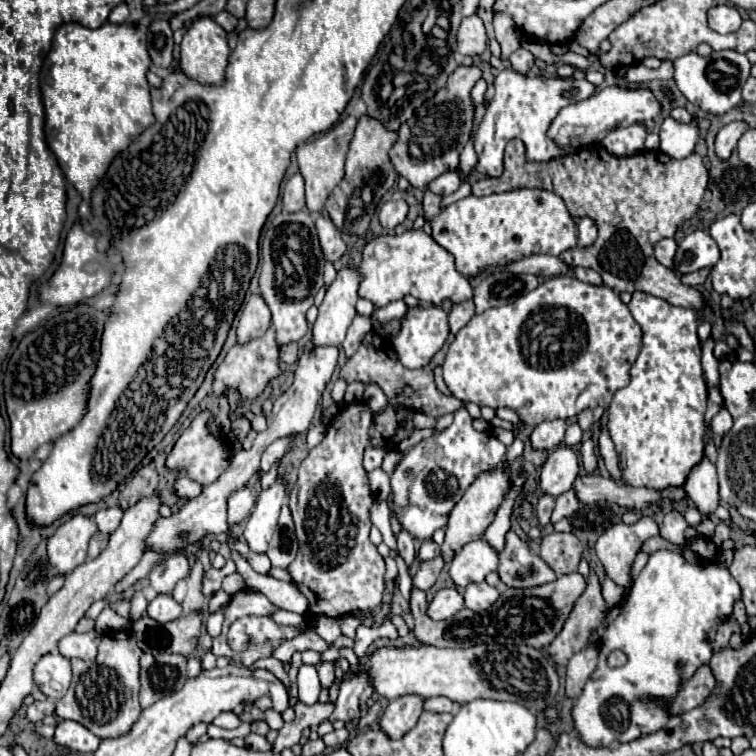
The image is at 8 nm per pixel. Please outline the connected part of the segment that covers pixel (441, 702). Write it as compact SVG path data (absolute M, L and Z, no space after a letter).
M443 696L429 698L429 700L425 700L425 710L429 710L429 712L453 712L453 702L449 698L443 698Z

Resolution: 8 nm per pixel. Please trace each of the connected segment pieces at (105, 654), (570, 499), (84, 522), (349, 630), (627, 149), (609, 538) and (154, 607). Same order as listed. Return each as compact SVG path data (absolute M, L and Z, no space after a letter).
M131 632L105 634L101 638L99 654L95 660L89 660L89 662L83 662L79 658L71 660L73 680L67 694L61 700L57 700L55 714L63 720L81 722L99 738L115 738L115 736L127 734L141 712L141 706L139 706L141 654L143 652L137 646L137 640L131 636Z
M571 488L569 492L557 496L557 504L555 504L555 510L553 510L551 522L555 524L555 522L561 520L561 518L569 518L569 516L573 516L573 514L579 510L579 506L581 506L581 502L579 502L575 490Z
M73 514L73 518L55 530L55 534L47 540L47 554L49 562L57 568L59 574L69 574L85 562L87 544L95 532L95 520L85 514Z
M352 615L342 616L336 619L341 632L349 638L355 639L356 629L362 623L361 619L357 619Z
M631 124L627 128L617 128L617 130L609 132L601 144L613 156L625 158L625 156L633 156L633 154L643 152L645 150L645 138L647 138L645 126L643 124Z
M641 516L635 524L619 522L619 524L613 524L611 528L607 528L595 544L597 558L605 566L607 576L613 582L629 588L631 586L629 570L631 570L631 564L633 564L641 544L647 538L657 536L657 534L659 534L659 526L649 516Z
M159 594L149 602L147 614L157 622L169 622L181 616L181 604L177 604L169 594Z

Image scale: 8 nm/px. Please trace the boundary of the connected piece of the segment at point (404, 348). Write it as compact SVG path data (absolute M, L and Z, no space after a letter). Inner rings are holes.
M419 306L405 314L401 334L393 340L401 364L425 368L449 336L447 314L437 306Z

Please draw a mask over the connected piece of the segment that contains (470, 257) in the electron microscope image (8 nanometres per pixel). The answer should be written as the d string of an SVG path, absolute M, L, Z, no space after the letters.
M517 188L491 196L467 196L445 210L439 208L441 198L425 192L423 210L431 222L431 236L437 244L455 256L457 270L471 278L485 266L505 264L529 254L561 254L577 246L577 226L561 196L543 188Z

